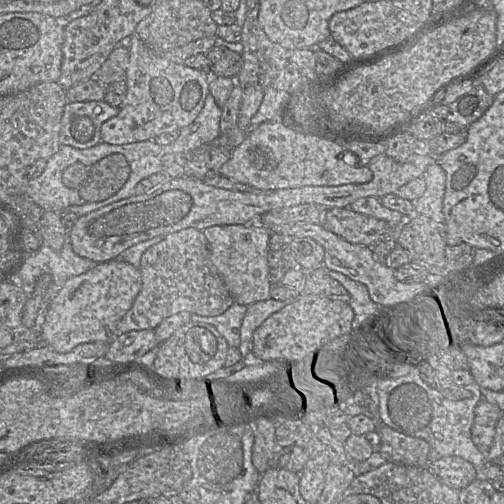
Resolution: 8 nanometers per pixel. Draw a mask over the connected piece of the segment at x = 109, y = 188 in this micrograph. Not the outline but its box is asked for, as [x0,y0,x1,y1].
[78,153,130,202]

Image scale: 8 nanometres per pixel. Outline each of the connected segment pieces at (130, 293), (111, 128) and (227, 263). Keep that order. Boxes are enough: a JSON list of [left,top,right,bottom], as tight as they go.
[[41,259,142,353],[101,34,210,145],[202,223,271,306]]

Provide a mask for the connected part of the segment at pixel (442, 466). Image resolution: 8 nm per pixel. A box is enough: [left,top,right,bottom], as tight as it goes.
[423,456,478,490]

